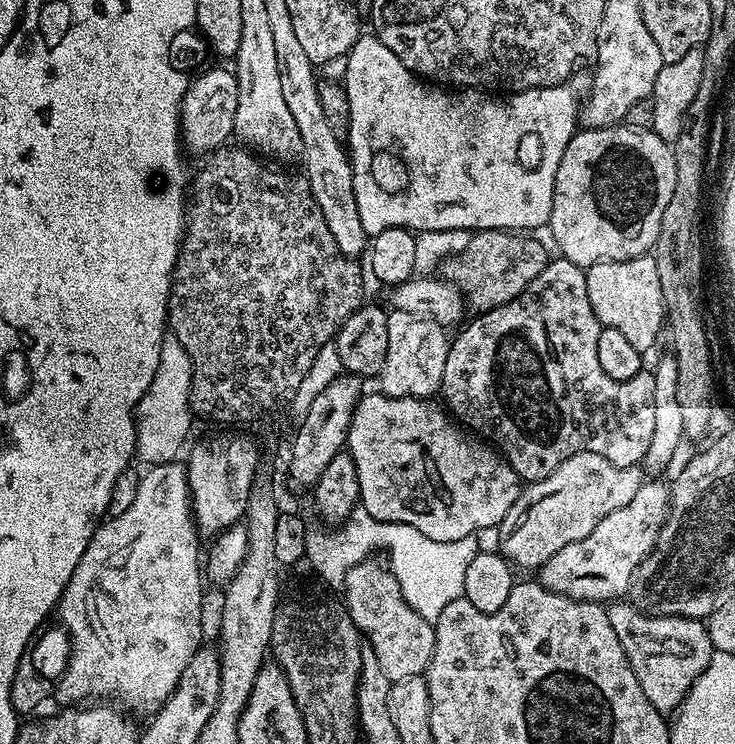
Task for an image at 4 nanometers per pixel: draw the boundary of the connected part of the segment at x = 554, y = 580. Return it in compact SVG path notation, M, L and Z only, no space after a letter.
M660 478L649 479L634 494L631 502L626 502L614 514L606 514L594 530L586 538L578 542L570 542L570 546L562 546L554 558L550 558L538 569L538 583L546 590L554 590L563 596L569 596L575 600L591 600L593 602L612 602L623 597L627 593L630 582L638 570L638 566L656 548L658 534L668 517L668 506L670 503L670 488L667 483L663 484Z

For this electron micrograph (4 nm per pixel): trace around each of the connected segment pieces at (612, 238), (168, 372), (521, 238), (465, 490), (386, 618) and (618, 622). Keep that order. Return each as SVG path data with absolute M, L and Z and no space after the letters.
M613 126L577 131L562 154L562 162L558 162L558 174L554 178L554 202L547 227L552 228L552 240L560 251L557 253L585 270L598 262L649 255L658 238L662 214L674 191L672 147L651 130Z
M165 335L162 342L162 354L158 362L158 374L154 374L154 382L150 382L150 388L146 394L142 394L139 406L136 407L136 456L145 460L145 465L165 464L179 457L180 447L188 436L188 419L193 419L194 413L188 399L190 398L190 382L192 381L192 367L190 366L190 354L182 350L182 342L178 342L175 336Z
M499 228L477 231L470 238L466 250L443 261L443 279L451 280L463 292L465 301L471 307L472 304L476 307L477 313L502 306L518 298L518 294L522 294L522 290L526 290L526 286L530 286L530 282L542 274L549 262L550 253L544 249L543 242L532 236L535 235L517 234Z
M373 390L369 396L368 393L361 395L360 401L352 410L352 417L348 419L346 451L354 458L354 466L358 470L358 482L360 483L360 504L369 514L382 522L398 522L406 526L414 526L418 530L422 530L422 534L426 534L426 538L434 538L434 542L458 542L458 538L474 536L475 532L483 527L499 526L502 518L506 518L510 506L514 506L514 502L520 497L522 481L495 447L489 446L483 439L462 430L461 425L439 403L437 403L438 405L432 403L436 402L428 398L414 396L394 398L384 395L379 390Z
M369 558L355 564L346 574L342 595L344 607L359 628L361 637L374 650L386 678L401 680L427 672L434 654L435 627L404 601L402 590L387 563L379 564L376 558Z
M612 602L607 605L607 609L610 626L614 626L614 634L618 634L618 642L622 642L622 650L634 670L634 678L638 678L638 686L642 686L646 698L650 698L650 706L665 714L675 713L690 686L694 686L694 682L712 661L714 649L705 621L691 616L649 616L631 602Z

